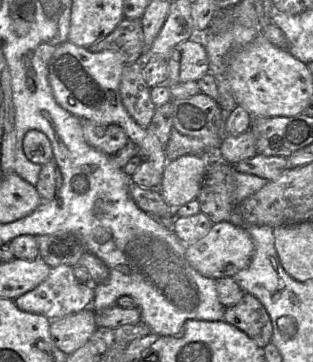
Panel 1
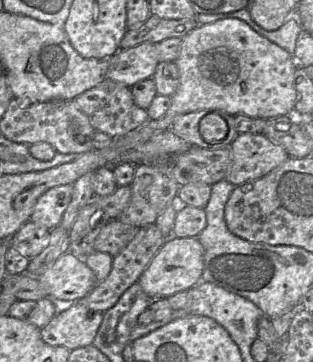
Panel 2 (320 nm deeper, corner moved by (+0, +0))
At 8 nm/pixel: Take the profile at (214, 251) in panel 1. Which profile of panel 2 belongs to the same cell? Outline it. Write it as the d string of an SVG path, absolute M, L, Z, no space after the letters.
M170 236L153 257L138 282L151 299L167 299L169 296L187 291L201 282L203 268L204 249L197 237Z

